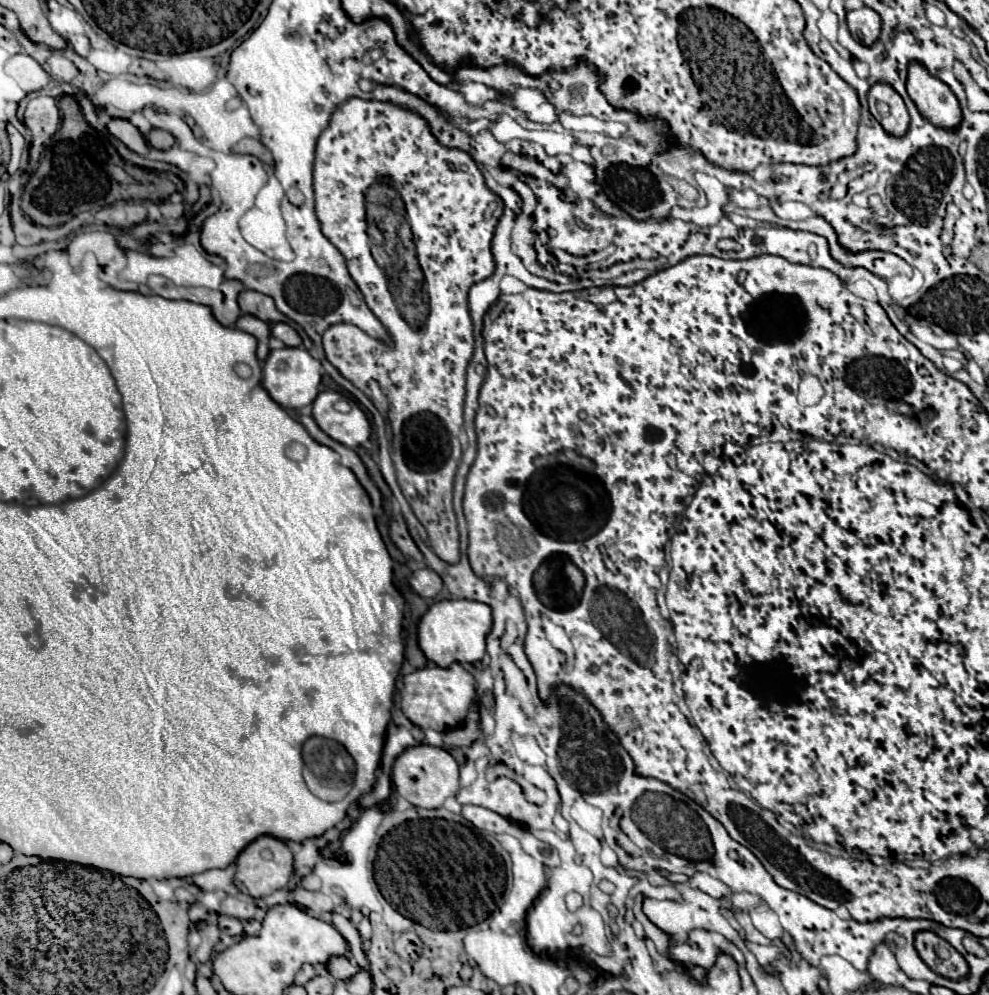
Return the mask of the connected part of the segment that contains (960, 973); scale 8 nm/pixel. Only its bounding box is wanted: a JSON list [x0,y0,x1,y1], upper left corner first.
[914,930,966,978]

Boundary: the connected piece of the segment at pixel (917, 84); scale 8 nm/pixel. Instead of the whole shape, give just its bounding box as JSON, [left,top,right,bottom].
[906,62,962,130]

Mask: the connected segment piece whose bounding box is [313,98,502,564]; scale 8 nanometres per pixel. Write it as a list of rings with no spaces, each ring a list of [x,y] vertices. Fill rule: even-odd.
[[[350,98],[338,106],[328,128],[318,138],[315,154],[315,212],[322,234],[346,258],[352,280],[364,294],[368,308],[388,328],[394,342],[386,346],[353,324],[338,323],[324,332],[326,358],[342,376],[362,390],[370,380],[380,384],[390,402],[392,462],[398,484],[416,518],[426,528],[430,548],[444,562],[454,564],[460,558],[460,542],[452,508],[452,488],[462,458],[458,434],[462,428],[466,366],[474,352],[468,290],[494,272],[490,238],[502,216],[502,200],[486,188],[470,154],[438,146],[418,114],[410,114],[410,110],[390,106],[388,102]],[[382,178],[388,178],[404,200],[420,268],[428,282],[430,312],[428,306],[422,310],[418,304],[416,308],[408,308],[408,304],[398,302],[398,308],[408,314],[408,322],[414,326],[402,322],[386,274],[374,262],[366,232],[365,194]]]

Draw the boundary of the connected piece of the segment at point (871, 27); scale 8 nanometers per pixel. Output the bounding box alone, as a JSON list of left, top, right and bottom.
[846,8,882,46]

